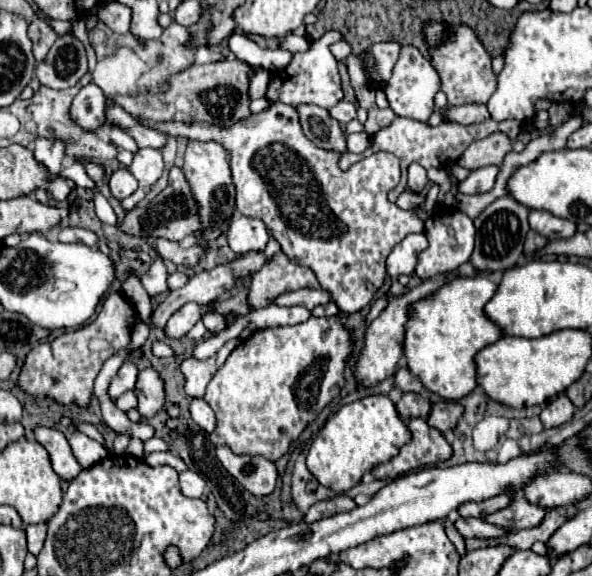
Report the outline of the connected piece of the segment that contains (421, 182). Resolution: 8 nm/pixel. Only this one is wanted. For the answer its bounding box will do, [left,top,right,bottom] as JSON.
[407,164,427,192]

